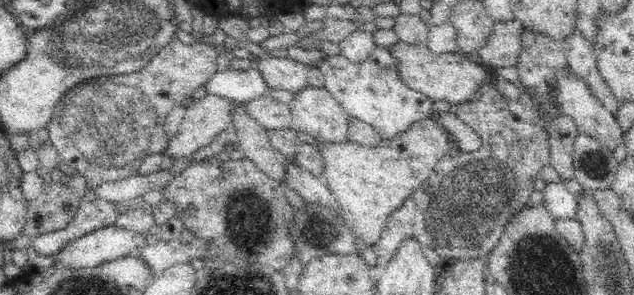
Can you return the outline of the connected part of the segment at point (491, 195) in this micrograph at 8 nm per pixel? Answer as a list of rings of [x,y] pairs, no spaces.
[[[489,80],[479,88],[475,99],[462,104],[453,104],[451,109],[481,138],[479,149],[471,152],[473,163],[458,167],[455,156],[441,158],[432,173],[426,177],[426,182],[411,194],[401,207],[389,215],[379,241],[373,245],[377,257],[376,273],[389,263],[407,237],[414,237],[423,247],[434,249],[440,257],[486,260],[489,251],[497,245],[509,219],[528,204],[529,195],[534,191],[532,179],[539,176],[542,167],[550,165],[549,136],[548,130],[545,130],[545,127],[550,125],[550,121],[545,122],[539,117],[537,109],[533,108],[531,97],[526,92],[522,92],[518,100],[509,100],[497,91],[493,80]]]

